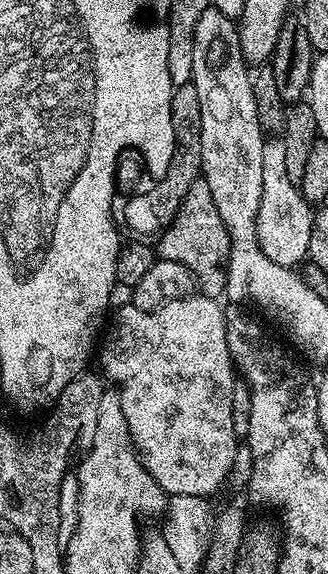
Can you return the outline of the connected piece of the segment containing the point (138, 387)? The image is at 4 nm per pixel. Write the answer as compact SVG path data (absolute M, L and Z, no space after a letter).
M186 293L160 303L153 311L126 305L112 312L113 320L111 315L99 343L100 370L110 384L117 383L133 445L153 480L169 497L215 494L224 485L237 459L239 437L231 421L235 368L227 349L225 313L222 304L217 303L220 302L212 295Z

